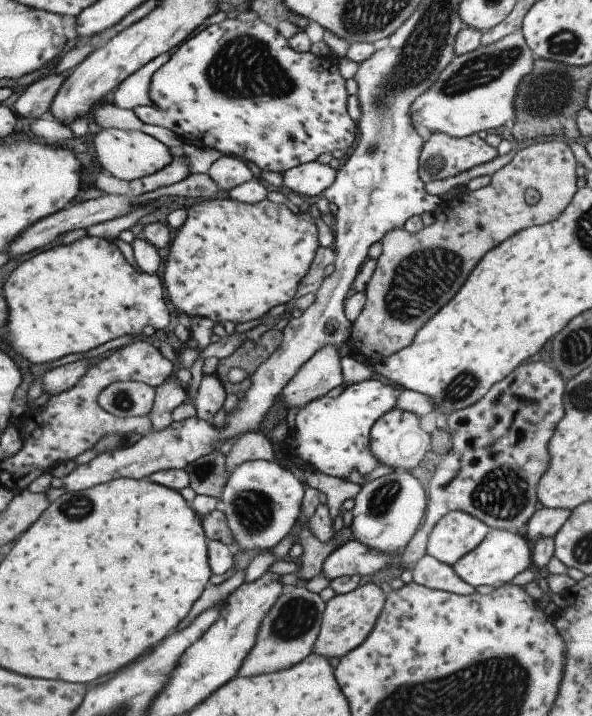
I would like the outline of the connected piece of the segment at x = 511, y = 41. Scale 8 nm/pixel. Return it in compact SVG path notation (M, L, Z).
M520 30L493 44L480 44L475 50L454 56L431 86L411 101L409 118L413 126L425 128L430 134L443 132L451 138L463 138L510 125L515 118L513 98L517 84L531 72L534 58Z

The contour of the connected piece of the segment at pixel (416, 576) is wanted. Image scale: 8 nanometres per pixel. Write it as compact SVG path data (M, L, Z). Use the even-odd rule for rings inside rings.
M423 555L411 566L412 581L421 586L458 595L471 594L475 589L456 576L452 566Z

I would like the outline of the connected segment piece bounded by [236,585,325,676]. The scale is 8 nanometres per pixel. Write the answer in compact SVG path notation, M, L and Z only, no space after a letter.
M297 585L291 592L280 594L271 610L263 616L253 648L245 656L236 676L259 676L277 672L301 662L312 652L321 624L325 603L317 593L309 592L304 585Z

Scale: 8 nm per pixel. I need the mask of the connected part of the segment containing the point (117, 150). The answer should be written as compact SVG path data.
M101 129L93 136L92 148L100 170L106 171L119 181L134 181L169 166L171 154L165 145L141 131Z

